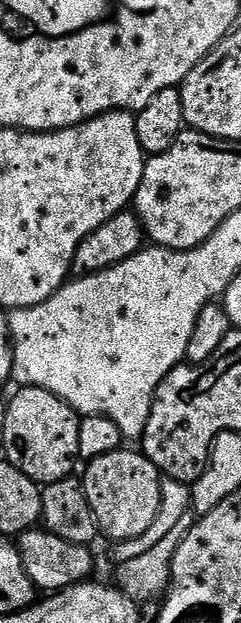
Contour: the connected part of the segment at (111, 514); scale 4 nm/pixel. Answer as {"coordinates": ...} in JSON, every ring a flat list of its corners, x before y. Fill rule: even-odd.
{"coordinates":[[127,448,110,452,106,456,98,456,83,467,82,485,86,492,86,500,90,500,90,508,96,517,96,524,101,535,112,538,113,543,125,542,131,538,140,538,150,524,154,524,154,516,158,516,160,507,160,483,162,475,152,461,143,452,136,454]]}

